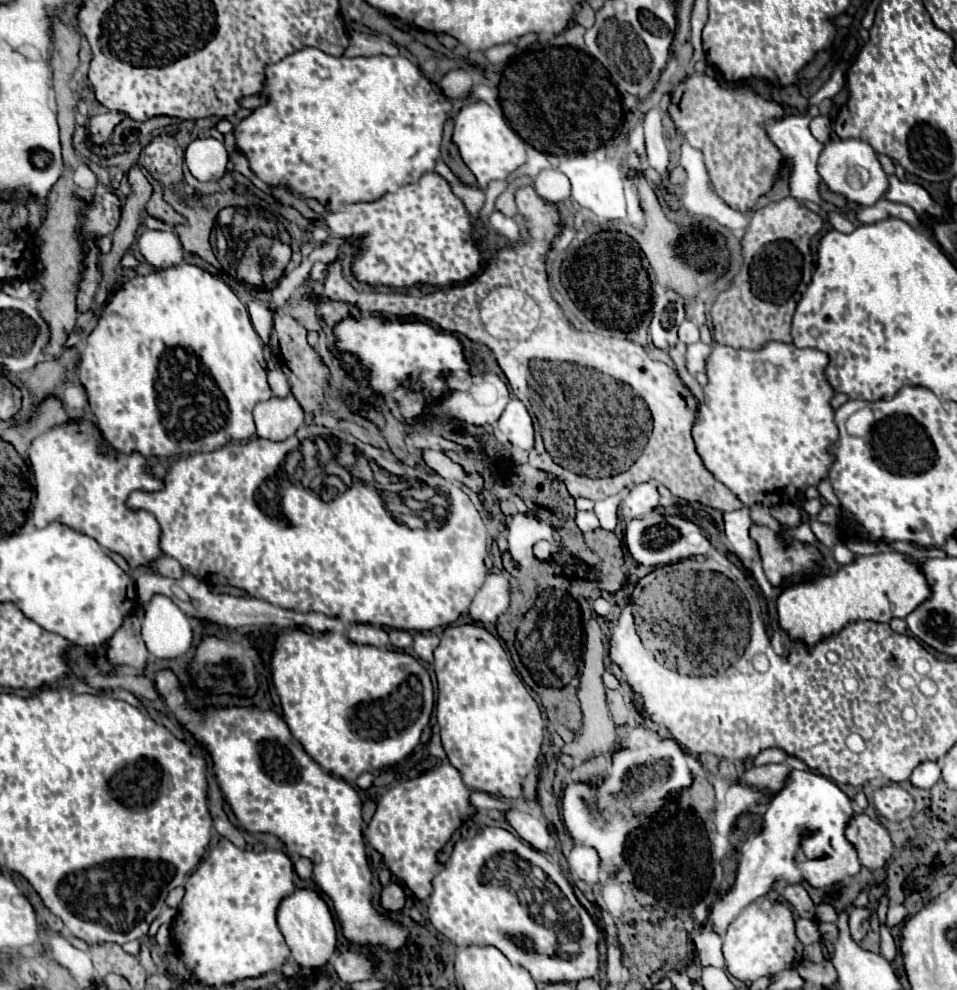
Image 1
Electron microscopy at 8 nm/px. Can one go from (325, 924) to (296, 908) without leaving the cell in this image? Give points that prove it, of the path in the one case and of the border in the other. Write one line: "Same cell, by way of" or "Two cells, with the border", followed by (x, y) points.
Same cell, by way of (311, 920)

